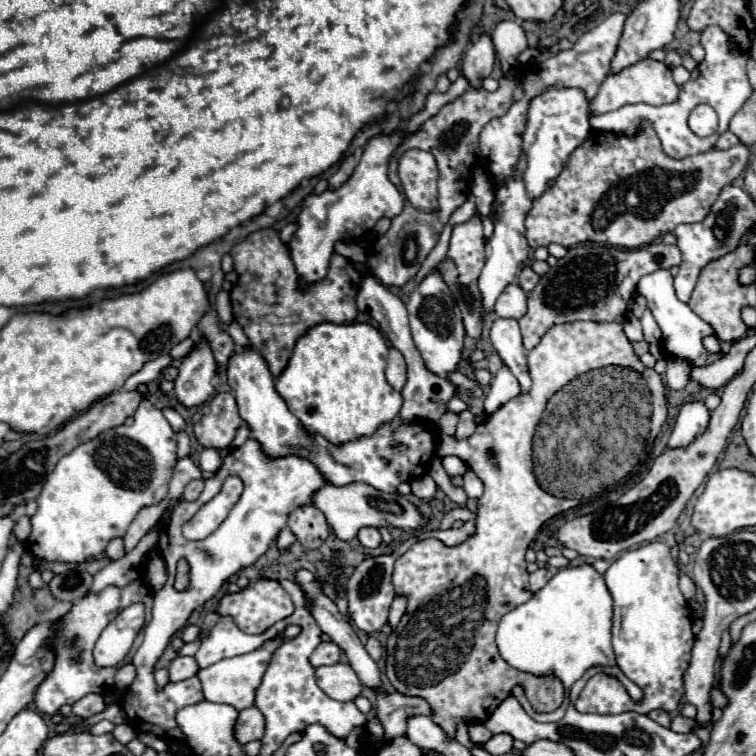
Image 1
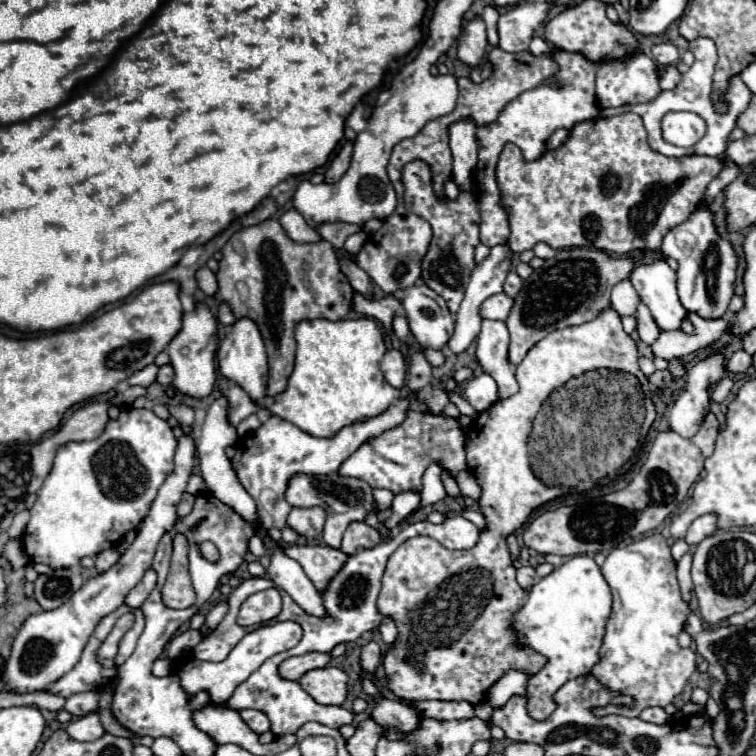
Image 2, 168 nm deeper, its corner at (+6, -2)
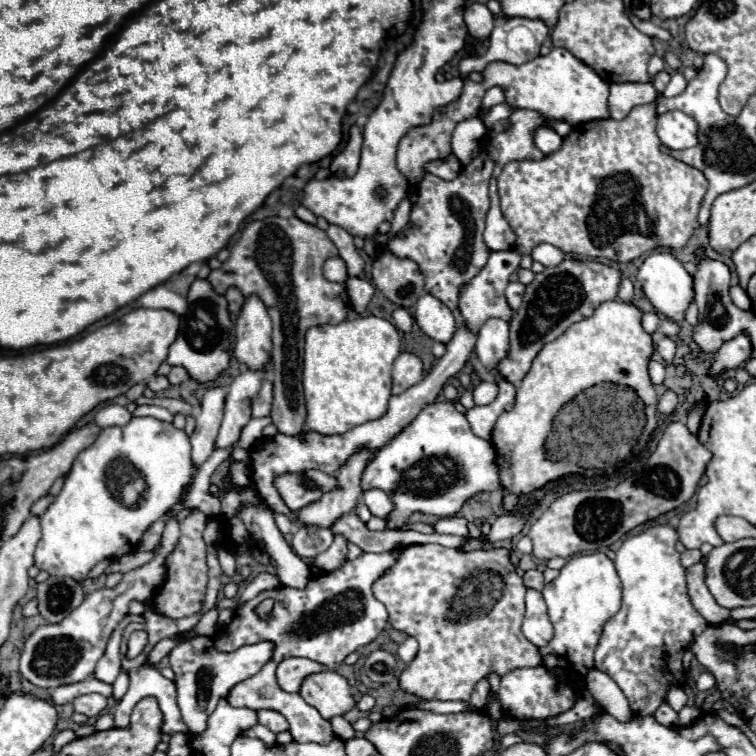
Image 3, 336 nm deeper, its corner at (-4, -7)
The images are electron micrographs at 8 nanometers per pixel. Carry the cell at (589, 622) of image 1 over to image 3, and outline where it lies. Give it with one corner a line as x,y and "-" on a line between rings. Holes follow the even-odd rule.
604,552
572,556
560,570
558,578
544,586
542,594
548,606
548,616
554,624
554,638
544,648
540,648
544,666
548,670
576,670
572,686
580,690
584,686
584,676
594,666
594,650
598,646
602,626
620,610
622,584
614,562

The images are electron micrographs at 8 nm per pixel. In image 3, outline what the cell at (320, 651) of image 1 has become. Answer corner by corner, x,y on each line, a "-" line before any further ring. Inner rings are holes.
286,658
276,668
276,680
278,680
278,686
284,692
298,692
302,680
308,674
322,672
322,670
324,670
324,666
314,662
314,660
308,660
308,658

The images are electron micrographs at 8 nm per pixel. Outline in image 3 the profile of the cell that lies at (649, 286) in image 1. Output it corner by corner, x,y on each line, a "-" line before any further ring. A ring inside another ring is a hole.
670,250
652,252
650,256
646,256
646,260
642,262
636,278
642,284
642,290
644,290
646,298
654,304
658,314
664,314
666,318
672,318
676,322
680,322
684,318
684,310
688,308
690,300
694,298
692,276
684,270
682,262

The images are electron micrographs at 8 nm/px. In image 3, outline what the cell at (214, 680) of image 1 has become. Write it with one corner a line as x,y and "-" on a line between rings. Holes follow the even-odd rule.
180,634
178,640
180,642
172,648
168,660
174,672
174,684
178,692
178,706
180,706
182,718
190,734
198,736
200,732
204,732
208,716
214,712
214,702
218,702
220,698
226,698
232,686
254,676
270,660
272,642
258,642
252,646
242,646
228,654
228,652
216,650
214,644
208,642
208,636

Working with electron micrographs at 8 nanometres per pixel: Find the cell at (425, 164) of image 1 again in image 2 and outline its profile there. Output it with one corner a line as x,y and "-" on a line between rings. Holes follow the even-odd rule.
416,159
404,165
402,169
402,185
404,185
404,205
414,215
426,219
432,225
434,237
428,247
428,253
422,259
422,277
424,283
434,289
438,295
444,297
448,303
450,313
458,313
458,307
464,299
466,283
470,279
472,269
476,267
474,261
474,249
480,243
478,239
478,225
480,225
480,213
478,213
478,201
474,193
460,191
460,197
456,201
438,201
432,191
432,171
430,165

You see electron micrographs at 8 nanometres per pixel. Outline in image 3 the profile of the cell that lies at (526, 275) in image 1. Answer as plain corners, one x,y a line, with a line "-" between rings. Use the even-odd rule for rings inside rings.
510,282
510,284
508,284
508,288
506,288
506,300
508,300
508,306
510,306
512,310
518,310
518,308
520,308
524,290
526,290
526,286
520,284
520,282

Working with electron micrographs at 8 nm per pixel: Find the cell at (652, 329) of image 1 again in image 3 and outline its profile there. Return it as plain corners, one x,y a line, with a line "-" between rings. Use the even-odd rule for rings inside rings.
664,318
662,324
660,324
660,328
658,328
658,332
666,334
666,336
670,336
670,338
678,338
678,334
680,334
680,324
676,324
674,320

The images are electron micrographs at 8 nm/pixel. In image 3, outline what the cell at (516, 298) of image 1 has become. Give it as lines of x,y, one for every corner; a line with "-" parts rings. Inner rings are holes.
508,250
508,252
490,252
490,258
486,262
486,266
468,282
464,284
464,288
460,290
460,316
464,326
470,332
478,332
480,326
488,320
488,318
502,318
502,320
510,320
512,318
512,310
506,302
504,290
510,282
512,272
516,272
516,266
520,266
520,254
516,250

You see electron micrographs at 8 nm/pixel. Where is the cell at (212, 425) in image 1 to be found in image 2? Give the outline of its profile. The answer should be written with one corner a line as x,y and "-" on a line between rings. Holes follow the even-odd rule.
232,385
226,393
226,399
230,399
230,411
228,411
228,419
230,419
230,425
238,425
242,419
246,419
248,415
256,413
258,411
258,405
238,387
238,385

